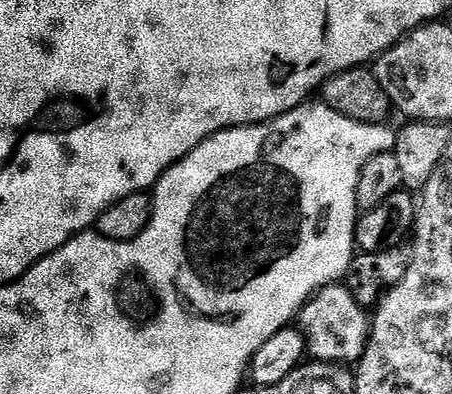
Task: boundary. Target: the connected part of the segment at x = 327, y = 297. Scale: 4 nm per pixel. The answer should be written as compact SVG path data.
M345 283L329 284L310 297L300 313L300 331L306 338L306 352L314 360L323 360L325 364L357 365L361 360L366 344L370 340L372 327L367 309L352 298Z

